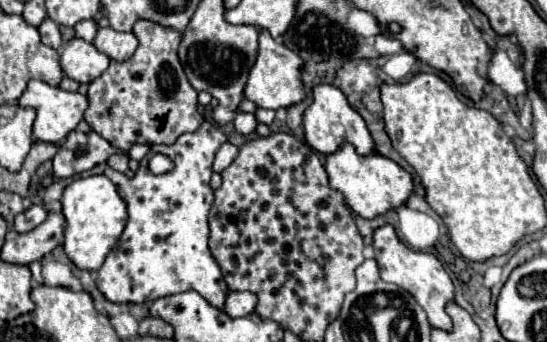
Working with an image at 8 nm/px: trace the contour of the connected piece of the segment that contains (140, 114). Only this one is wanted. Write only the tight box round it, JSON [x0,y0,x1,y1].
[85,19,203,153]

